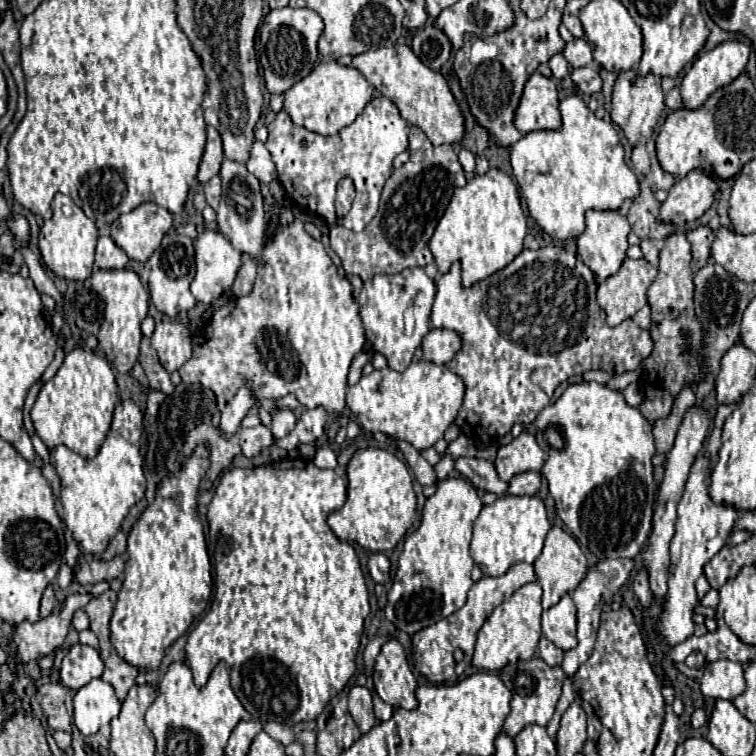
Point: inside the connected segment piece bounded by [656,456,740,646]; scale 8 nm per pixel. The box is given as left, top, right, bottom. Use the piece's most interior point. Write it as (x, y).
(702, 528)

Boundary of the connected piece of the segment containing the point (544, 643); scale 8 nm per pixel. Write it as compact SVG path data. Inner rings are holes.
M540 638L538 642L538 656L548 664L548 666L560 666L562 664L562 658L564 658L564 652L558 650L552 642L548 642L546 638Z

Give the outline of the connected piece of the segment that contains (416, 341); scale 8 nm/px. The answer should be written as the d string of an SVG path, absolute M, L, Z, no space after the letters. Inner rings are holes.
M406 268L392 276L374 276L364 282L362 292L358 294L360 318L366 328L366 338L372 344L374 352L386 356L388 366L396 372L404 372L414 352L420 348L422 338L430 332L430 310L436 298L436 282L426 276L424 268ZM412 308L413 314L405 321L406 312Z

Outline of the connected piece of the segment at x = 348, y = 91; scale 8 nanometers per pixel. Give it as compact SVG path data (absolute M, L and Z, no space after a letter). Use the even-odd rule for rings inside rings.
M328 60L318 64L306 78L302 78L302 82L296 82L290 90L286 90L284 110L290 114L294 124L322 136L334 136L364 112L372 96L372 84L358 70L338 66L336 60Z

